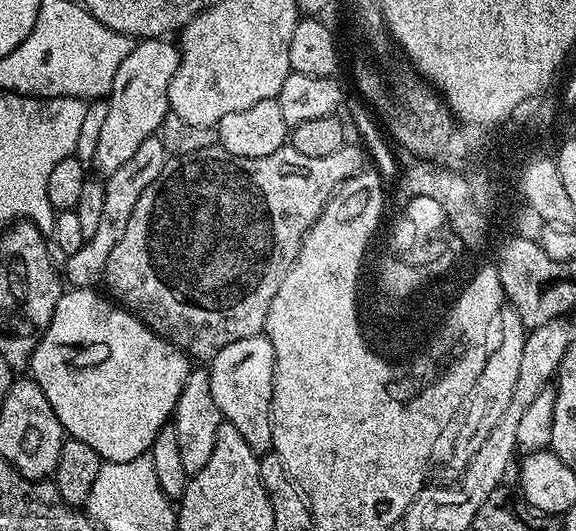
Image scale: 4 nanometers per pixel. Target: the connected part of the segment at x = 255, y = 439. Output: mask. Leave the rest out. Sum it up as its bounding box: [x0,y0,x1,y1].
[208,334,274,454]

